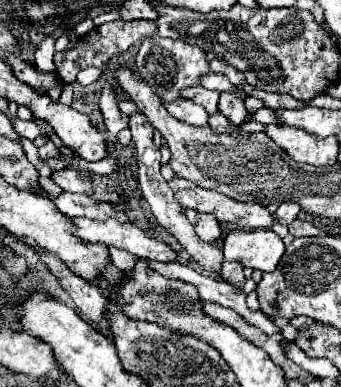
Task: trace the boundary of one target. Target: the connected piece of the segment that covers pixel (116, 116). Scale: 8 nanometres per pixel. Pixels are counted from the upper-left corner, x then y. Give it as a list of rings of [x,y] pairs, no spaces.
[[[105,87],[105,91],[103,91],[103,95],[101,95],[99,107],[101,107],[101,113],[103,113],[105,127],[107,127],[107,131],[109,131],[111,135],[117,135],[121,129],[127,127],[129,117],[123,115],[123,113],[119,111],[119,107],[117,107],[117,99],[113,97],[111,91],[107,91],[107,87]]]

